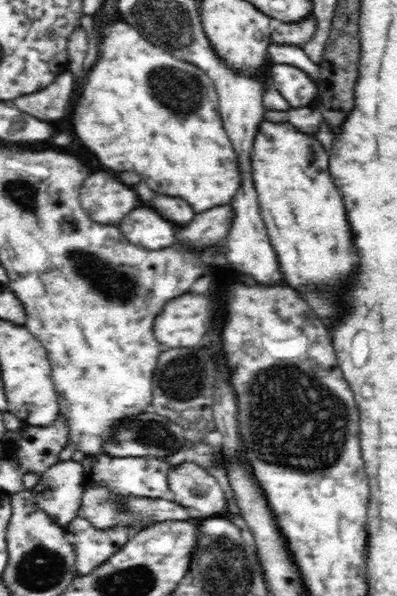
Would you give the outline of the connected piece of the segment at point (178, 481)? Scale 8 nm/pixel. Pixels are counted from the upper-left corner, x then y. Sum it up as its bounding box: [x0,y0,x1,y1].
[167,461,226,519]

